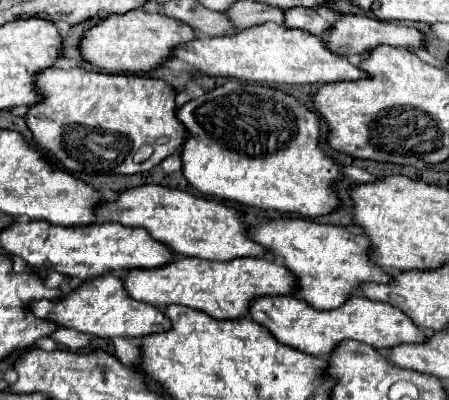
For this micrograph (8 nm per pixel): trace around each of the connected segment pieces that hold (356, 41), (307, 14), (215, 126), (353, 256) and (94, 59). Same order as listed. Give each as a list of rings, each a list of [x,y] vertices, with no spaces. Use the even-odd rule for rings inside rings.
[[[342,16],[334,26],[332,30],[328,32],[328,48],[336,54],[340,54],[342,58],[348,60],[354,65],[359,65],[367,56],[366,52],[374,50],[376,46],[382,46],[382,44],[388,44],[388,46],[402,46],[402,48],[422,48],[424,46],[424,40],[426,36],[416,30],[416,28],[408,28],[408,26],[402,26],[402,24],[392,24],[392,22],[382,22],[382,20],[374,20],[374,18],[368,18],[368,16]],[[356,54],[356,63],[354,55]]]
[[[290,8],[286,10],[286,26],[306,30],[318,36],[324,36],[330,30],[330,22],[326,22],[318,12],[308,8]]]
[[[228,80],[226,84],[182,106],[178,110],[178,118],[188,130],[188,140],[180,150],[184,162],[182,172],[186,180],[202,194],[246,206],[302,214],[304,218],[326,216],[340,208],[340,198],[334,190],[334,184],[342,180],[344,172],[320,146],[320,116],[290,94],[270,86]]]
[[[274,220],[270,224],[252,226],[250,236],[266,246],[272,256],[284,258],[288,270],[296,274],[300,280],[300,288],[296,292],[298,298],[306,300],[310,306],[318,310],[334,310],[344,304],[344,300],[352,298],[362,284],[390,284],[392,276],[384,272],[372,258],[372,244],[368,236],[358,228],[342,228],[316,224],[310,220]]]
[[[132,10],[128,14],[112,14],[90,28],[82,40],[82,56],[108,74],[146,74],[170,60],[176,46],[196,38],[196,30],[176,18]]]

